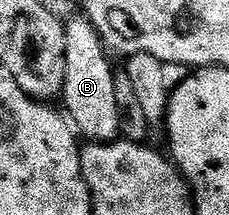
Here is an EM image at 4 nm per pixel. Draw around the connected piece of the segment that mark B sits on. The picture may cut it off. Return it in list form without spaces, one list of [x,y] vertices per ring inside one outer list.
[[[78,19],[66,21],[65,24],[65,82],[61,103],[67,107],[66,115],[74,131],[84,141],[87,139],[87,142],[115,142],[120,139],[114,94],[115,72],[107,61],[109,53],[103,46],[103,39],[95,33],[87,19]]]

